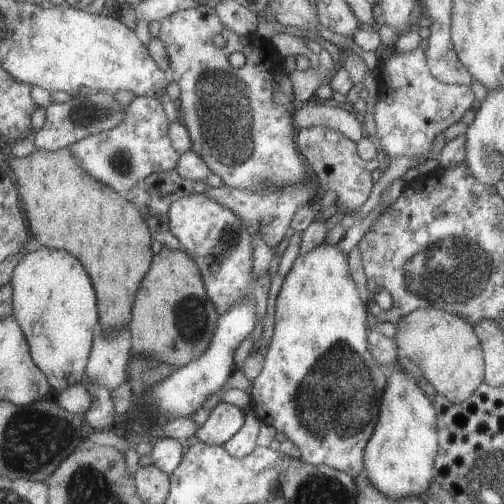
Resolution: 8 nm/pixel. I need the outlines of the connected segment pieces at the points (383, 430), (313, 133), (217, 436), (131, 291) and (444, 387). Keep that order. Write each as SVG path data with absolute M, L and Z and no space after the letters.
M397 362L388 368L379 422L364 449L363 473L375 489L388 498L425 496L430 483L434 481L434 463L439 447L436 409L418 385L418 380L410 377Z
M323 126L306 127L296 134L295 145L309 170L317 176L322 186L321 192L332 190L342 194L337 196L337 208L353 214L370 198L375 185L370 174L378 168L378 159L365 161L358 154L357 143L344 136L344 133Z
M222 401L211 410L208 419L198 427L195 434L206 444L223 446L244 423L244 411L239 406Z
M70 147L57 151L36 148L27 157L17 157L11 153L9 156L9 171L17 176L33 236L38 237L44 247L70 251L86 262L86 270L90 270L90 278L94 278L92 281L97 291L98 329L128 327L138 287L148 274L154 256L149 225L139 208L124 194L94 178Z
M434 307L416 309L396 324L394 342L400 355L414 361L436 391L451 401L463 401L485 380L485 356L475 328L461 316Z

